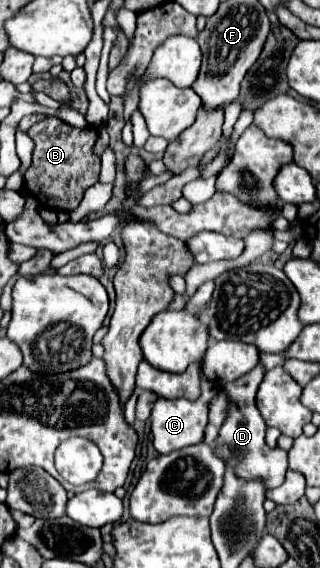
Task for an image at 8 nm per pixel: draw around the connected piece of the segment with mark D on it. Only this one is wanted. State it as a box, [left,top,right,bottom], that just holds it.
[215,364,287,490]

